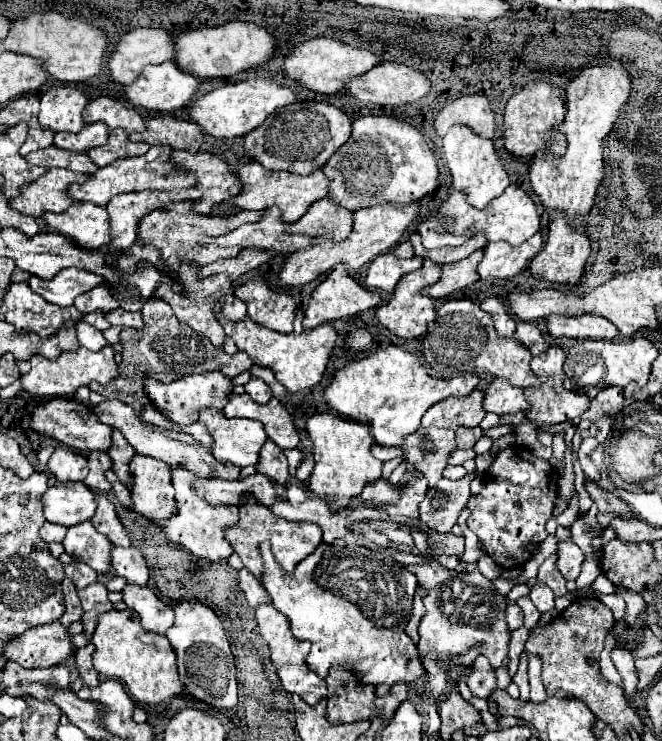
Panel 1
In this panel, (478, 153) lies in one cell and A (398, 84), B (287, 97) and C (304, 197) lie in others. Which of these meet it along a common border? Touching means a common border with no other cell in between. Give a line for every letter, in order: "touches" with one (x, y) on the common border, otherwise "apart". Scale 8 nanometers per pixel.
A: apart
B: apart
C: apart

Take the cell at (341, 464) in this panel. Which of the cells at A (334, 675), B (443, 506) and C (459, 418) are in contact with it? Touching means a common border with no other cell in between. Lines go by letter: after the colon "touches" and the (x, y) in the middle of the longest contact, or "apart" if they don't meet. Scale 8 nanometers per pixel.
A: apart
B: apart
C: apart

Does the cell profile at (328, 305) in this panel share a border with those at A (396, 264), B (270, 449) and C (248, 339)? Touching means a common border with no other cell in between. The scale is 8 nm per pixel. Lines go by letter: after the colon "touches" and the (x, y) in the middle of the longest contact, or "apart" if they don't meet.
A: touches (369, 288)
B: apart
C: touches (318, 325)

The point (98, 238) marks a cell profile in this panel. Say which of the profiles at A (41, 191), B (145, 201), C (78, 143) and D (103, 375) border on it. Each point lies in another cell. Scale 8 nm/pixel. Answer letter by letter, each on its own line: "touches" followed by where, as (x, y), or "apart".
A: touches (57, 212)
B: touches (110, 226)
C: apart
D: apart

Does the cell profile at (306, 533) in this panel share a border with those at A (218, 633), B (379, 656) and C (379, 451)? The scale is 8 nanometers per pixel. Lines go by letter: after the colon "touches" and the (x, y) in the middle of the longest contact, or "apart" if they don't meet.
A: apart
B: touches (279, 563)
C: apart

